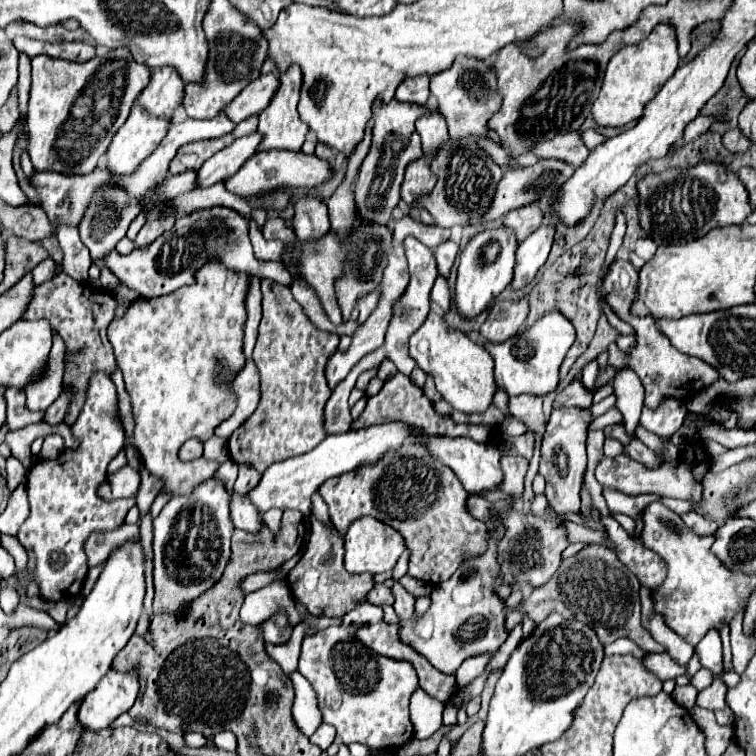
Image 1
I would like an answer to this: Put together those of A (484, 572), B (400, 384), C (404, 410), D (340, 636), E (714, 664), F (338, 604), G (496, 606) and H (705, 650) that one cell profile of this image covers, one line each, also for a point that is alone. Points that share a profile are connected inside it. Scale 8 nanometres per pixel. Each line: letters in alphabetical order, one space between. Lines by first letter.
A G
B C
D
E H
F

